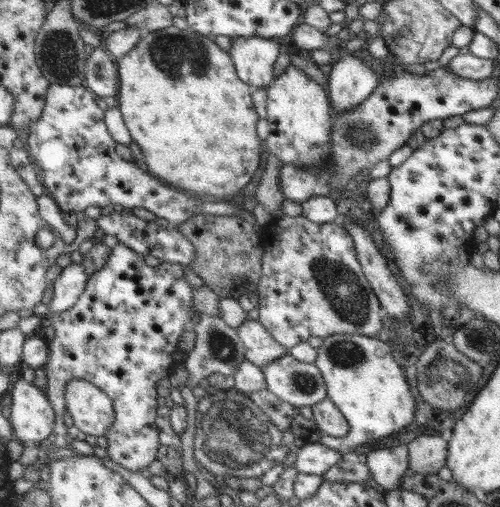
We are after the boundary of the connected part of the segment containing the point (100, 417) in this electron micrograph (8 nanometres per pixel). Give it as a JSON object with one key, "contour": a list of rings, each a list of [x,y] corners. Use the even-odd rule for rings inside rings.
{"contour":[[[87,380],[67,382],[65,405],[74,425],[86,435],[105,436],[115,420],[111,398]]]}

